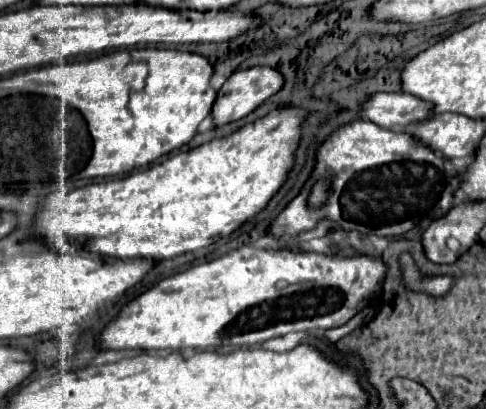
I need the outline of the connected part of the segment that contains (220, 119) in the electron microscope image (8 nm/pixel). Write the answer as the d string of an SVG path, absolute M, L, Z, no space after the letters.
M252 67L232 73L220 87L212 107L214 125L220 127L246 117L270 95L278 93L282 85L282 75L272 67Z

